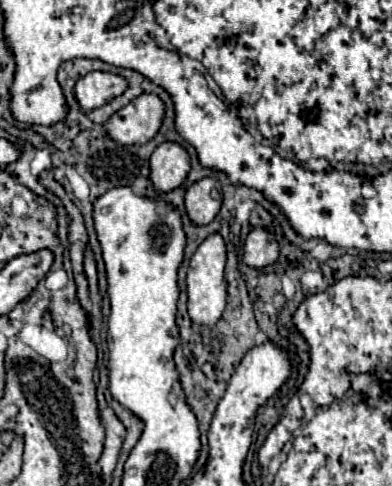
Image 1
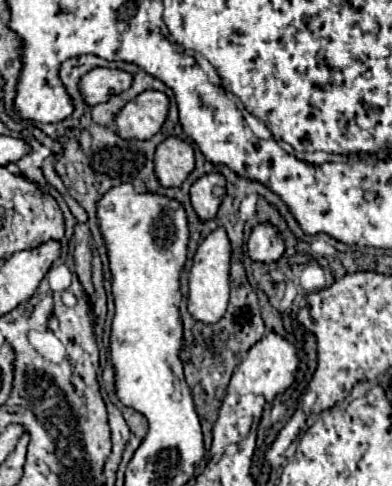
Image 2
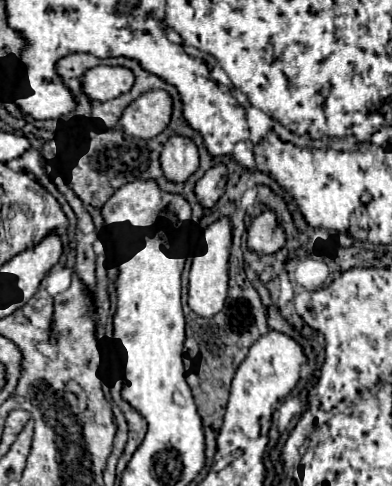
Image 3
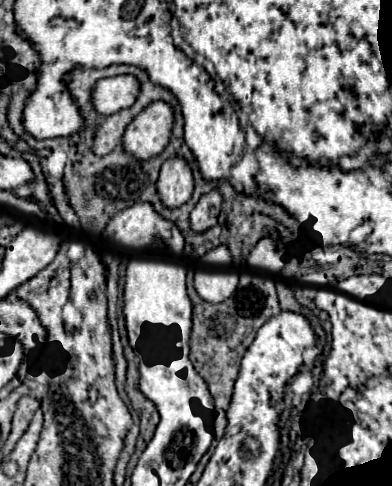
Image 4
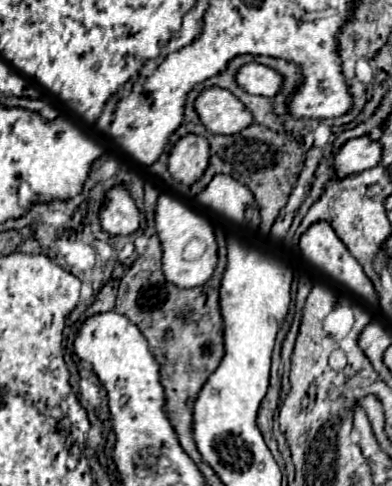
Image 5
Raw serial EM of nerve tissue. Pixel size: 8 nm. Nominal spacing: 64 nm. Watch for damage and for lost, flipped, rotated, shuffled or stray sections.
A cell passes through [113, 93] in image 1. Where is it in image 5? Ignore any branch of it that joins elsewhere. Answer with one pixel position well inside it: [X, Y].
[256, 80]

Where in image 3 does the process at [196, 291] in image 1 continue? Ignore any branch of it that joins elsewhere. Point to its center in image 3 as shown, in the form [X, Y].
[209, 278]

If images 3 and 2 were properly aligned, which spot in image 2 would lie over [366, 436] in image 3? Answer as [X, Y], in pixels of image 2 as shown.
[364, 440]

